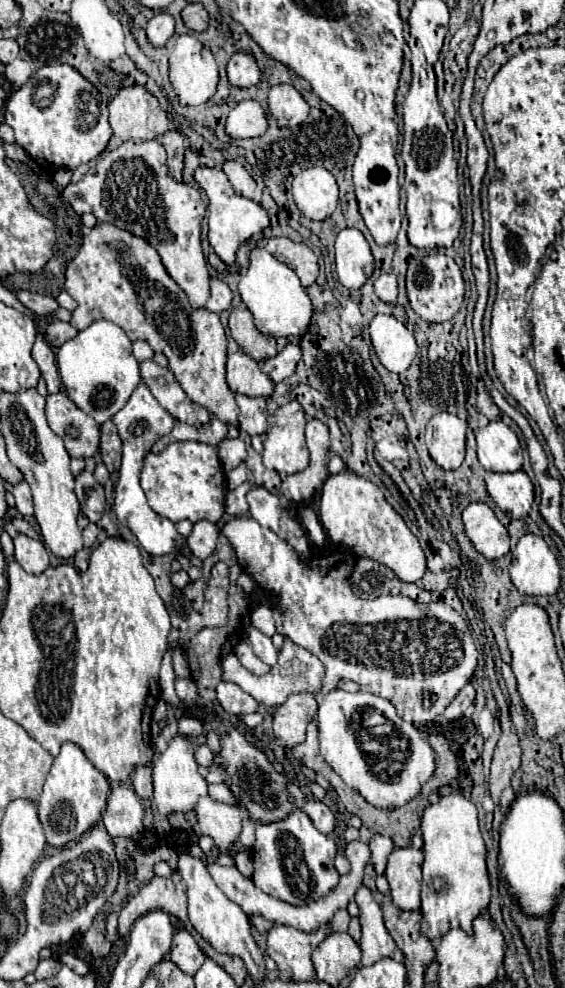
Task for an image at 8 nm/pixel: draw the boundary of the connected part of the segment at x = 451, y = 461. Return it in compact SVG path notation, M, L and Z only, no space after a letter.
M441 412L427 424L425 444L429 456L443 470L457 470L465 456L465 430L467 424L455 414Z

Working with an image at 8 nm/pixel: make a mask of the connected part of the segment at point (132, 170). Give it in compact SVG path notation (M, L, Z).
M157 140L143 144L127 142L113 152L105 152L81 182L69 184L61 194L77 214L91 210L97 220L143 236L161 254L169 276L183 288L191 308L205 306L209 298L209 270L199 238L205 200L197 188L171 180L163 146Z

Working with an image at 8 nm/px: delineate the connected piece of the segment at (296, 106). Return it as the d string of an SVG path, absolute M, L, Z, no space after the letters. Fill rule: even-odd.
M279 84L269 90L267 106L271 116L277 120L279 128L293 128L305 122L309 114L309 106L299 96L299 92L291 84Z

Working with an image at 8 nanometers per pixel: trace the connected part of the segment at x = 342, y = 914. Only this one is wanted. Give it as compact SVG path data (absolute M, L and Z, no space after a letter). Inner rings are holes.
M339 910L335 916L333 916L333 920L331 920L331 930L333 932L345 932L347 930L347 926L349 926L349 914L347 914L347 910Z

